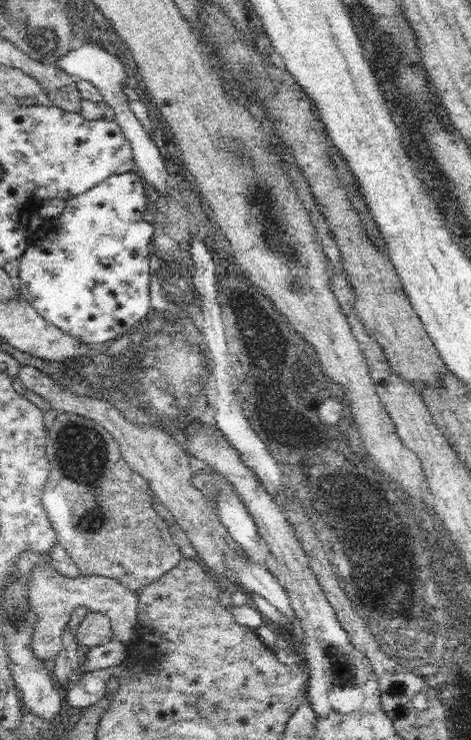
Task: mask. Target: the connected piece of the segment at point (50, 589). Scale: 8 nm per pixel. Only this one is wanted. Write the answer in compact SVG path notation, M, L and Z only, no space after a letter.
M45 554L46 564L37 566L30 572L28 580L28 605L38 615L32 631L30 648L40 661L55 660L62 646L62 631L70 622L71 616L82 607L88 611L104 614L111 621L111 632L114 639L119 639L126 645L134 640L134 628L137 626L137 611L139 608L139 594L131 590L128 585L119 582L116 578L106 576L79 575L69 578L59 574L50 564L51 554Z

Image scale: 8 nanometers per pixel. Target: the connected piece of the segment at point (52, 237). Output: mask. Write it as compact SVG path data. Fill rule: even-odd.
M130 171L122 174L113 174L103 180L95 188L90 188L87 192L79 196L74 196L72 199L66 200L66 205L61 215L56 219L46 220L42 224L35 224L32 233L28 238L28 246L24 254L20 257L18 291L20 296L24 297L30 305L38 311L40 316L44 317L46 321L56 325L56 327L74 335L78 338L84 346L91 346L93 344L102 344L115 339L120 339L125 332L128 332L136 322L140 323L151 312L149 284L150 282L150 249L151 240L154 234L154 227L149 223L145 214L147 209L148 198L144 193L141 176L138 172Z

